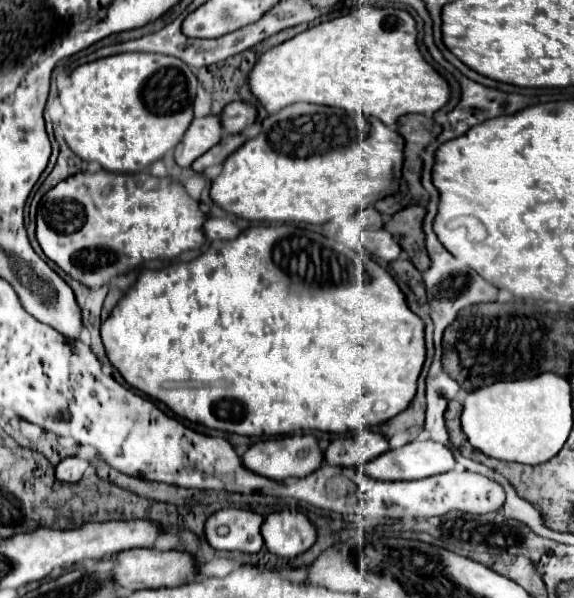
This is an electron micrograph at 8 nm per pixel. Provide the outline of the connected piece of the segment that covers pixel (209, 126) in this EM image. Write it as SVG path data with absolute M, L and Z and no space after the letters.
M219 115L195 117L185 131L181 143L175 147L175 161L181 167L191 167L191 163L209 151L217 141L221 141L223 127Z

